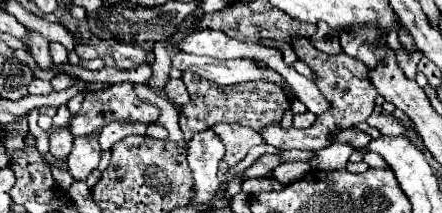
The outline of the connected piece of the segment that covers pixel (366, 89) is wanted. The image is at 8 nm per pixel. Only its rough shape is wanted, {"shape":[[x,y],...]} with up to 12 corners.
{"shape":[[291,37],[331,109],[309,129],[261,135],[277,149],[325,149],[367,121],[377,93],[367,67],[343,51]]}

